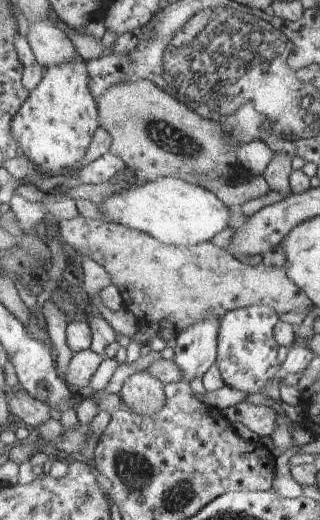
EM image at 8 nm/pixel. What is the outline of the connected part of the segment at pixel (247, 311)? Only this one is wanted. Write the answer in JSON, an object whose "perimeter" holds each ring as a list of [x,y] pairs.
{"perimeter":[[[250,305],[231,310],[221,318],[216,365],[226,385],[247,394],[260,393],[267,398],[275,395],[270,392],[269,384],[278,380],[282,368],[277,360],[280,345],[274,338],[274,329],[280,322],[277,314],[266,305]]]}

